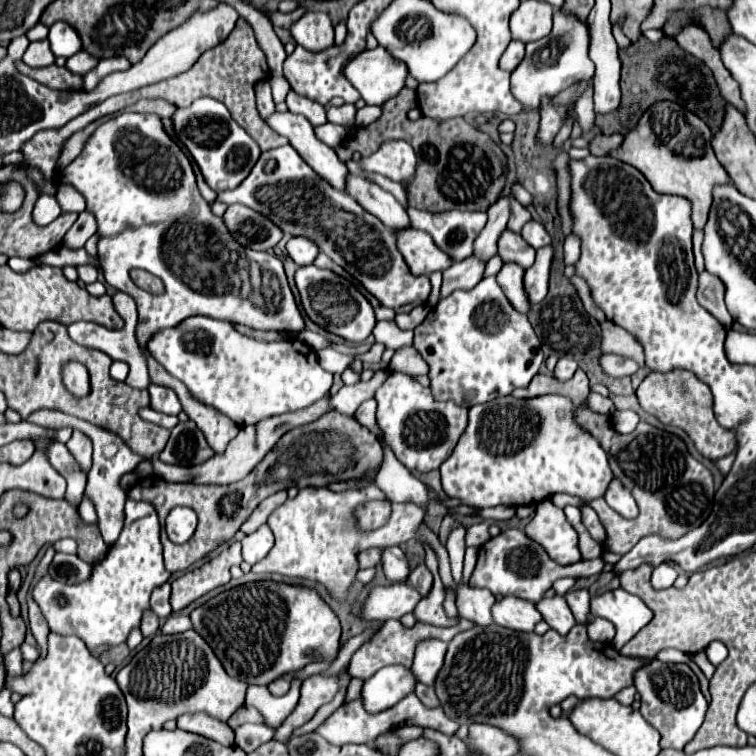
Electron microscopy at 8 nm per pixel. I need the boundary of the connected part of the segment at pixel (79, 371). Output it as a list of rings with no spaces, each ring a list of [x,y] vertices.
[[[68,363],[64,367],[64,383],[76,397],[84,397],[90,391],[88,389],[88,371],[80,363]]]

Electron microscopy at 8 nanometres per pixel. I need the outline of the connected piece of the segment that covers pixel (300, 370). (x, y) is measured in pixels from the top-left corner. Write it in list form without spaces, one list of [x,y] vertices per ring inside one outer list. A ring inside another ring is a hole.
[[[188,317],[178,327],[156,333],[154,339],[146,345],[146,349],[172,377],[180,379],[198,401],[216,407],[240,427],[258,423],[274,415],[310,407],[318,399],[326,397],[332,387],[332,373],[322,369],[322,365],[318,363],[318,355],[300,339],[282,339],[270,343],[258,341],[254,337],[238,333],[230,321],[222,319]]]

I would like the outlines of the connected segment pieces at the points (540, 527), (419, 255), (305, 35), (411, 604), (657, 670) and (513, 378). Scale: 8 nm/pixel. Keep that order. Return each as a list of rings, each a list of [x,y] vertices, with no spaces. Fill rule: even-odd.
[[[548,499],[536,505],[536,515],[528,523],[526,535],[536,543],[542,543],[548,555],[560,565],[580,561],[578,533],[566,521],[564,511],[554,507]]]
[[[404,229],[396,233],[396,239],[398,249],[414,275],[446,271],[446,267],[452,267],[454,263],[454,259],[450,259],[450,255],[446,255],[424,231]]]
[[[306,11],[290,25],[290,33],[298,45],[310,51],[322,51],[334,43],[334,27],[324,11]]]
[[[398,583],[388,587],[374,587],[366,599],[362,617],[368,621],[388,621],[400,619],[406,613],[412,613],[420,603],[422,595],[410,587],[410,583]]]
[[[652,659],[648,665],[640,667],[634,673],[634,685],[642,697],[640,713],[662,735],[660,745],[672,749],[684,749],[684,745],[692,741],[692,737],[704,723],[704,715],[708,711],[708,701],[700,691],[698,677],[694,675],[694,671],[688,665],[662,663],[658,659]]]
[[[496,275],[484,277],[474,289],[458,289],[452,295],[444,297],[436,307],[430,309],[428,317],[414,329],[414,349],[430,367],[432,393],[440,399],[452,399],[458,405],[472,407],[476,403],[486,403],[490,399],[510,395],[518,387],[528,387],[532,377],[540,371],[544,363],[544,353],[540,341],[530,327],[526,315],[518,313],[506,299],[502,287],[498,287]]]

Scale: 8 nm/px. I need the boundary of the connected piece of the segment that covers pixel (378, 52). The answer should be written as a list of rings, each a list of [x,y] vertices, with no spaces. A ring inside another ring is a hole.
[[[376,47],[354,57],[344,73],[368,105],[382,105],[406,87],[408,67],[386,49]]]

